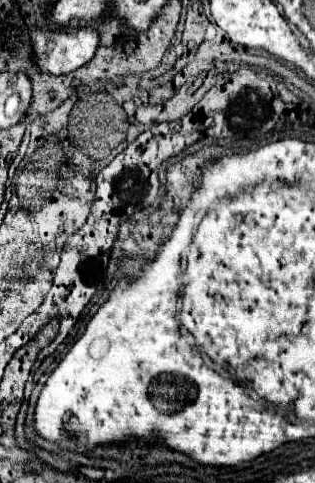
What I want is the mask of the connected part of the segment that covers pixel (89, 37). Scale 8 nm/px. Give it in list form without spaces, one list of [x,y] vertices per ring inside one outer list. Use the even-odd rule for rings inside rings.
[[[79,28],[75,32],[33,30],[31,38],[39,68],[55,75],[73,72],[87,64],[99,42],[93,28]]]

